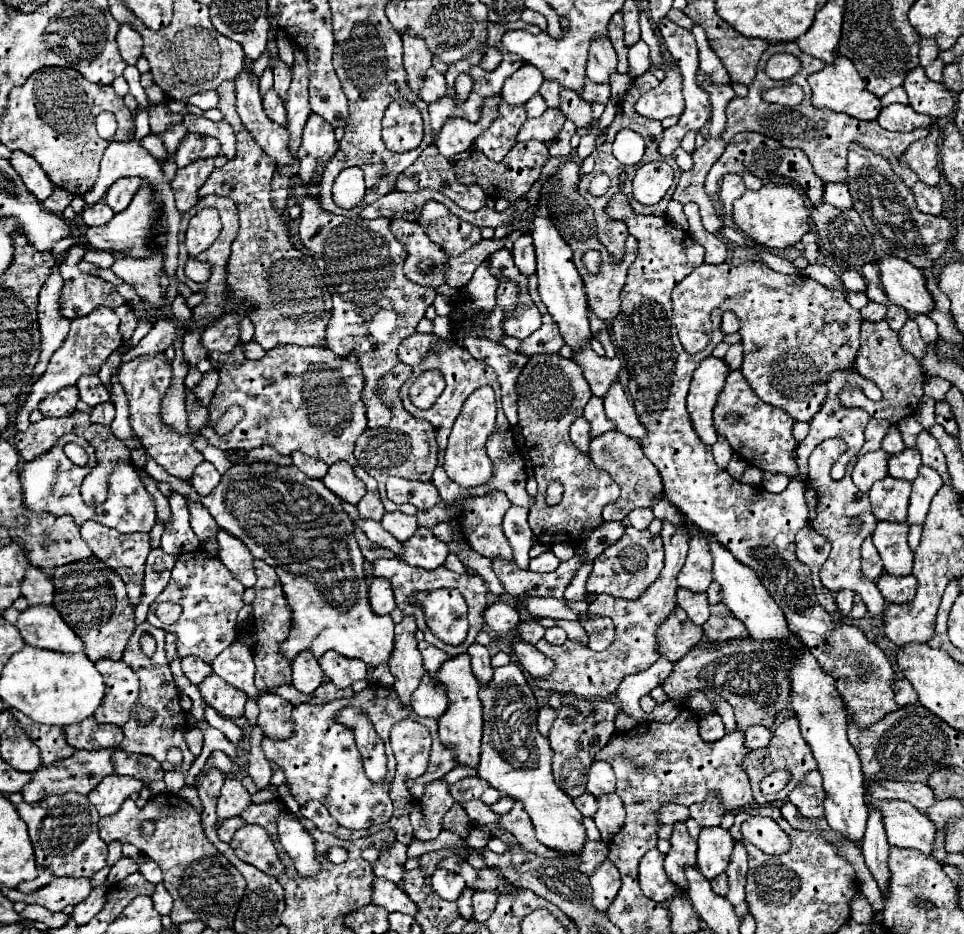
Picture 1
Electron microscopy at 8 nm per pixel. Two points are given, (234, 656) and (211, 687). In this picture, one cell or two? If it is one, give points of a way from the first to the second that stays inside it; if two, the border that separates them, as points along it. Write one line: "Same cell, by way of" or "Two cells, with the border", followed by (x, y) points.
Two cells, with the border (213, 673), (223, 678), (228, 684), (243, 690), (249, 698)

